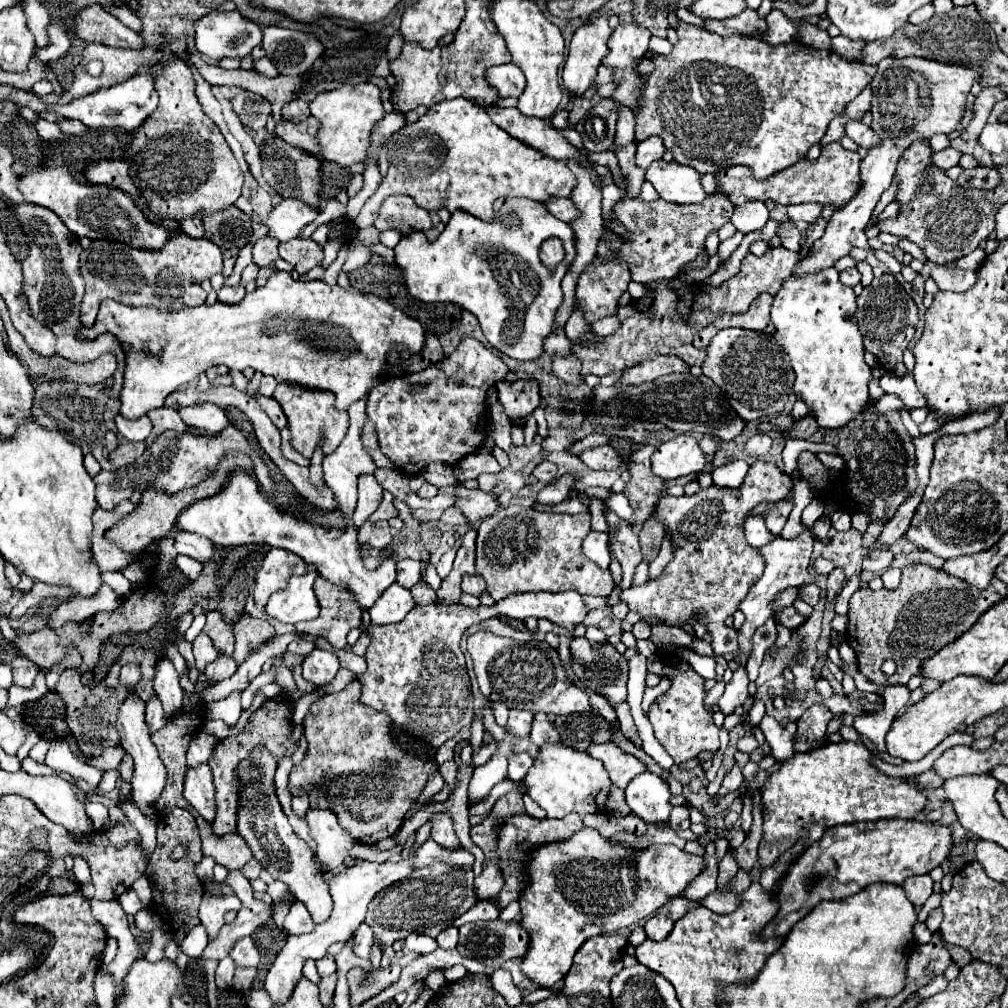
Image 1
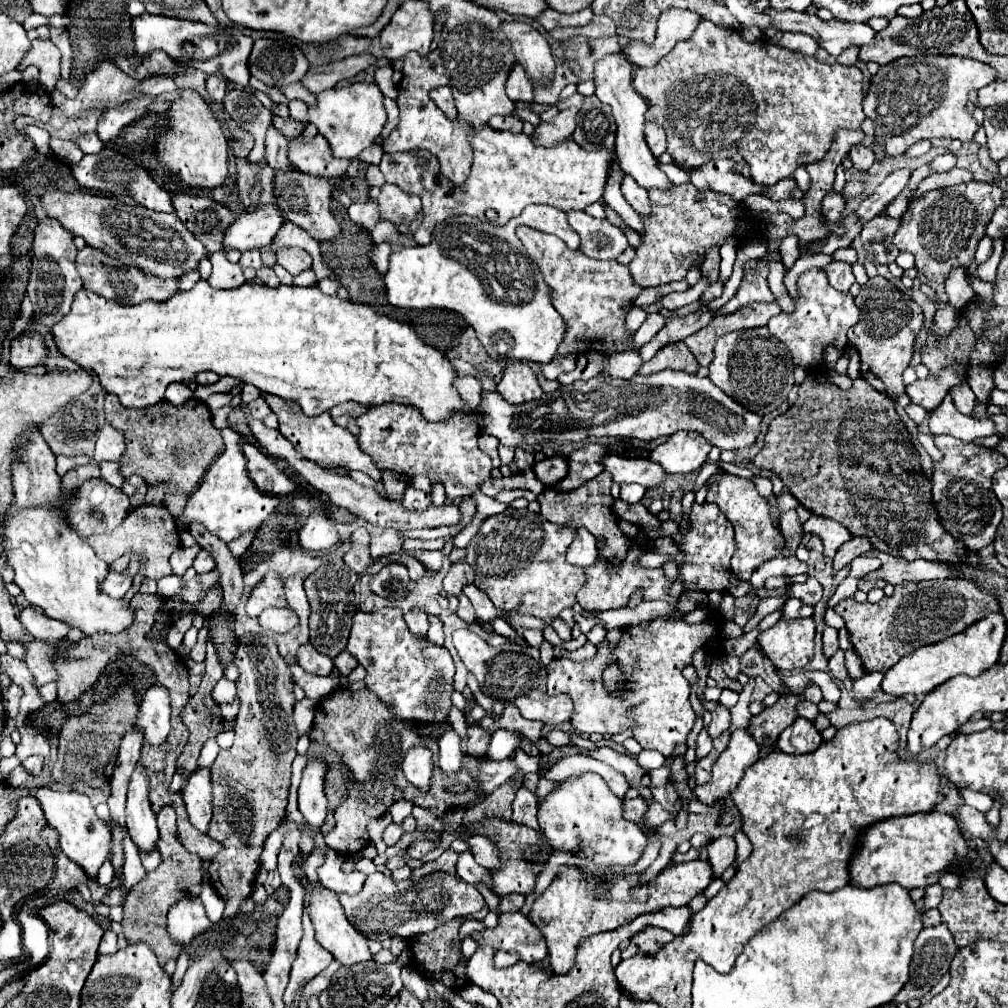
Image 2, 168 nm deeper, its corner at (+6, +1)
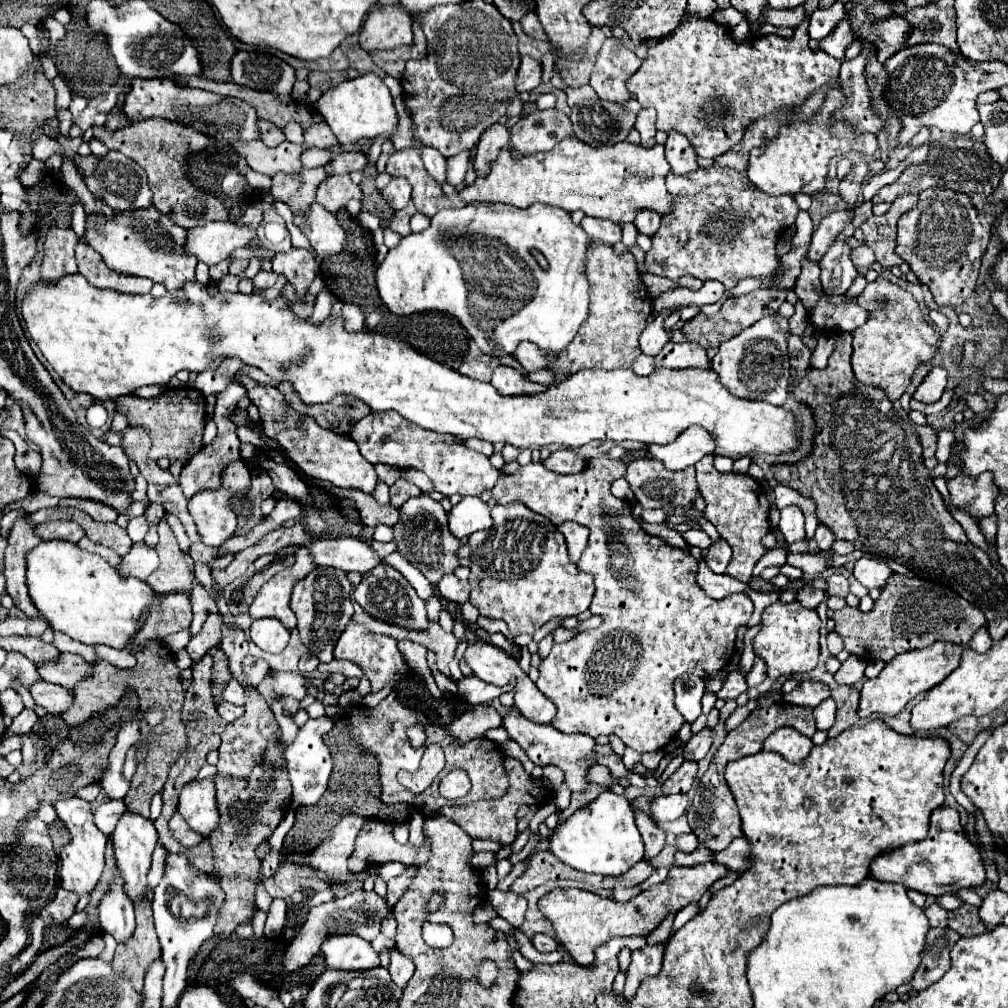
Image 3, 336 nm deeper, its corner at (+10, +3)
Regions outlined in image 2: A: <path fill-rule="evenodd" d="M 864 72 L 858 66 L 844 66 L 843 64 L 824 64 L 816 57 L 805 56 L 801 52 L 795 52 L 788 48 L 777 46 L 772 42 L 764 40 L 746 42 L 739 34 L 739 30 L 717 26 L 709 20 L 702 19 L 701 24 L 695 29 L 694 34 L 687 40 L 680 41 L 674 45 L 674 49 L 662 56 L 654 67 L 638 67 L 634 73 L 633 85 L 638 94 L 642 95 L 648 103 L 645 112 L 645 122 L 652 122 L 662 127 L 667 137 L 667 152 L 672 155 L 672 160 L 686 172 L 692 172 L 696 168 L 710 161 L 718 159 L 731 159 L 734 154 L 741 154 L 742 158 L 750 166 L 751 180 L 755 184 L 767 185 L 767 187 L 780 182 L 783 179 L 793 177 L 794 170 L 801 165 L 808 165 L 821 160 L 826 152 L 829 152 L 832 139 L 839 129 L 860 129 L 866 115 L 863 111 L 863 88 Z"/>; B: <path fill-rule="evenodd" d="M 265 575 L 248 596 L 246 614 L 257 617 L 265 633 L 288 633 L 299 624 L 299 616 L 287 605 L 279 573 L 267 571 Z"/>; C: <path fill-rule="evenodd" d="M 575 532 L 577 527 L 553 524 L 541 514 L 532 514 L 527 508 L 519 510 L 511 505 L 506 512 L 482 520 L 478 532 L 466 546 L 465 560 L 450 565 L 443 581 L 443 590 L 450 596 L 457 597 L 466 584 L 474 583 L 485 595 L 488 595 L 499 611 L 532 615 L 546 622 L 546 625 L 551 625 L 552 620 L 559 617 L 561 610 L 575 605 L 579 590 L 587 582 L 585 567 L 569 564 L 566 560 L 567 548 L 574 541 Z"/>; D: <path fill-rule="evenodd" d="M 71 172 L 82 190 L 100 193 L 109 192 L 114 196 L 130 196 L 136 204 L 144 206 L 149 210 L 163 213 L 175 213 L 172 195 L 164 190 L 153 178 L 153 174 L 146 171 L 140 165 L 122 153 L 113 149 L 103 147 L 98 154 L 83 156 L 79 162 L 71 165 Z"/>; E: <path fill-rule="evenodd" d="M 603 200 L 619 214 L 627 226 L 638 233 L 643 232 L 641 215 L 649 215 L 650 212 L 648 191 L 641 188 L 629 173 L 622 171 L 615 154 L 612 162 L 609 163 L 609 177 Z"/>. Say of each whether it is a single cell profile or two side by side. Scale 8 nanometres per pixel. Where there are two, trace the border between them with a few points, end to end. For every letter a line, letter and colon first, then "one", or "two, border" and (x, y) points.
A: one
B: two, border (286, 605), (267, 606), (257, 617)
C: two, border (465, 559), (473, 569), (473, 582)
D: one
E: two, border (624, 172), (620, 182), (621, 194), (627, 203), (640, 215)

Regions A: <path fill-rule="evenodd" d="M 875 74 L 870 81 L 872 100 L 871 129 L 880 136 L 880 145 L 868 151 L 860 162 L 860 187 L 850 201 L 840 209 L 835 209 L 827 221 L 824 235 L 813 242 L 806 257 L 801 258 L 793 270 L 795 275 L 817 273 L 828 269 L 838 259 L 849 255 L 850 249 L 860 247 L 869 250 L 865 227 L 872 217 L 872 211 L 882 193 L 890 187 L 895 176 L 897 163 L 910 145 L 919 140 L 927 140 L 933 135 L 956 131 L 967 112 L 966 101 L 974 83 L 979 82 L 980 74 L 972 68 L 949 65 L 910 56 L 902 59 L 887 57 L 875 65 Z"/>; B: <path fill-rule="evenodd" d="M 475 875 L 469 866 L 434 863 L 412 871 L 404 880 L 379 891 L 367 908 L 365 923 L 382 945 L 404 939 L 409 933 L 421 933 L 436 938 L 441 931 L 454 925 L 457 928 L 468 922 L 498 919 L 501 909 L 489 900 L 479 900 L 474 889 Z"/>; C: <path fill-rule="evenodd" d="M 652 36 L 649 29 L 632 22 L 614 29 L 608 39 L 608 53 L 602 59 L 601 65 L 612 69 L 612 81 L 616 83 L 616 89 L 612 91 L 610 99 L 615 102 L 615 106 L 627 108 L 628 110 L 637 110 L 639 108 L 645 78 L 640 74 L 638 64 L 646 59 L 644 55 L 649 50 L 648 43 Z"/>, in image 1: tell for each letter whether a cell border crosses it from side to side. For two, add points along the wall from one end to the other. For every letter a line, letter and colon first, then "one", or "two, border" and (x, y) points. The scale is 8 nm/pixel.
A: one
B: two, border (479, 900), (463, 912), (453, 923)
C: one

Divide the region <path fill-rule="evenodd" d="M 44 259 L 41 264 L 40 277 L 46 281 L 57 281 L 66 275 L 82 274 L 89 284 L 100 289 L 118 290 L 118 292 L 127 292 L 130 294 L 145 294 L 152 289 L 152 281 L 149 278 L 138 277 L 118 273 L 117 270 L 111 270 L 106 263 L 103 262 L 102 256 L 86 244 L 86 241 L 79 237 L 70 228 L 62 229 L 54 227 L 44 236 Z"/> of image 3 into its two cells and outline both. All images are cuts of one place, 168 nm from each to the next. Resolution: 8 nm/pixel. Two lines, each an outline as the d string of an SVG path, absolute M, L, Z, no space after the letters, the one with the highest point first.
M54 227L44 236L44 259L40 277L46 281L57 281L66 275L78 273L75 246L79 237L70 228Z
M79 239L78 245L75 246L75 258L78 273L82 274L88 280L88 283L96 288L118 290L118 292L130 294L145 294L149 293L153 287L153 283L149 278L111 270L103 262L102 256L86 244L83 239Z

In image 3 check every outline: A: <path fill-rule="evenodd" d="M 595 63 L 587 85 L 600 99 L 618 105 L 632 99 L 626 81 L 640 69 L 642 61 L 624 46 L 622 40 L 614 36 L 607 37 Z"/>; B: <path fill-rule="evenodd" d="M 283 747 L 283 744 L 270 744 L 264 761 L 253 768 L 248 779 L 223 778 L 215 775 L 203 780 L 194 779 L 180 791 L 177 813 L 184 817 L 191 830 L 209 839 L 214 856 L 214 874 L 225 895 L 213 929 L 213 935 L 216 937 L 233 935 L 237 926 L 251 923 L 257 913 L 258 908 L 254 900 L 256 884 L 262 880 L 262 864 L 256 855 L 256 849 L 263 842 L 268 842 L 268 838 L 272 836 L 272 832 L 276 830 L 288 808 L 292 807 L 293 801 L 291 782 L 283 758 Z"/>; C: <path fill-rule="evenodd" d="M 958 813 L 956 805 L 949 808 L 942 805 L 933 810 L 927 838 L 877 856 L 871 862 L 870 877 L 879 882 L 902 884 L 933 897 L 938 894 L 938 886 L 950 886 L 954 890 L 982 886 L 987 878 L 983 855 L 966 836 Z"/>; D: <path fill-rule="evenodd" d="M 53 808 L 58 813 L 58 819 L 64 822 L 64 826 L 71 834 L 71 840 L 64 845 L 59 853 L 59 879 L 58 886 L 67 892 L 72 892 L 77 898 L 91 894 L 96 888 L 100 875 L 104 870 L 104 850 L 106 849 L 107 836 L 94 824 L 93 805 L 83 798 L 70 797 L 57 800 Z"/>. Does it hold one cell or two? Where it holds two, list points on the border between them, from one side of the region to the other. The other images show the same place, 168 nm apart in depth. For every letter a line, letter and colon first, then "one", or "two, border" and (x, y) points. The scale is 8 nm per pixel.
A: one
B: two, border (213, 777), (219, 821), (209, 834), (209, 837)
C: one
D: one

